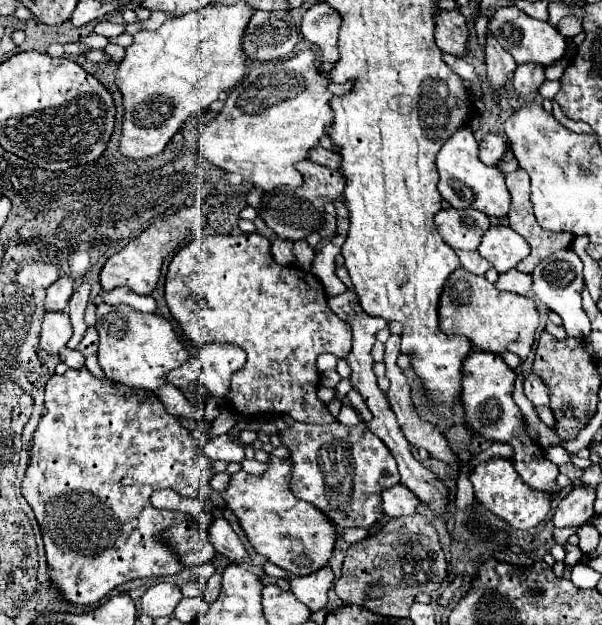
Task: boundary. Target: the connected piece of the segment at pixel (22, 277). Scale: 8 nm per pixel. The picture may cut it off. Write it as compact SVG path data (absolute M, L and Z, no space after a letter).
M35 261L35 263L29 263L27 267L23 267L19 271L19 285L23 287L31 287L31 289L47 289L53 281L57 281L59 273L55 269L55 265L51 263L41 263L41 261Z

